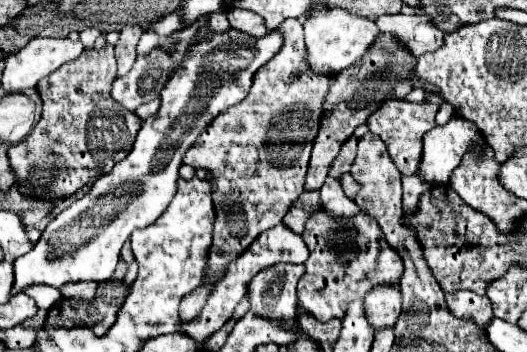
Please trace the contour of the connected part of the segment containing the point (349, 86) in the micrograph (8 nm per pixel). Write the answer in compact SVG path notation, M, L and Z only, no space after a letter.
M381 33L375 39L373 47L357 63L343 69L341 75L335 77L331 91L325 99L327 115L323 115L319 135L313 143L309 171L305 177L305 191L317 191L323 187L329 165L333 163L337 153L341 151L341 145L353 135L357 125L365 123L369 119L369 115L373 111L377 111L377 107L385 99L389 99L389 89L393 87L393 83L399 77L413 79L413 87L419 87L419 77L415 73L415 67L417 67L417 59L409 51L405 51L403 45L399 45L399 39L395 39L395 35L391 35L391 33Z

